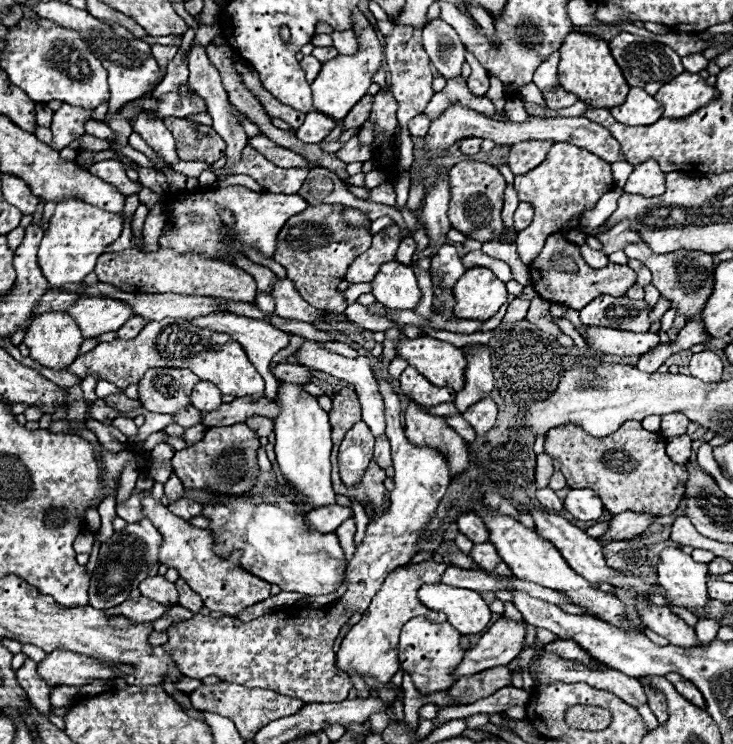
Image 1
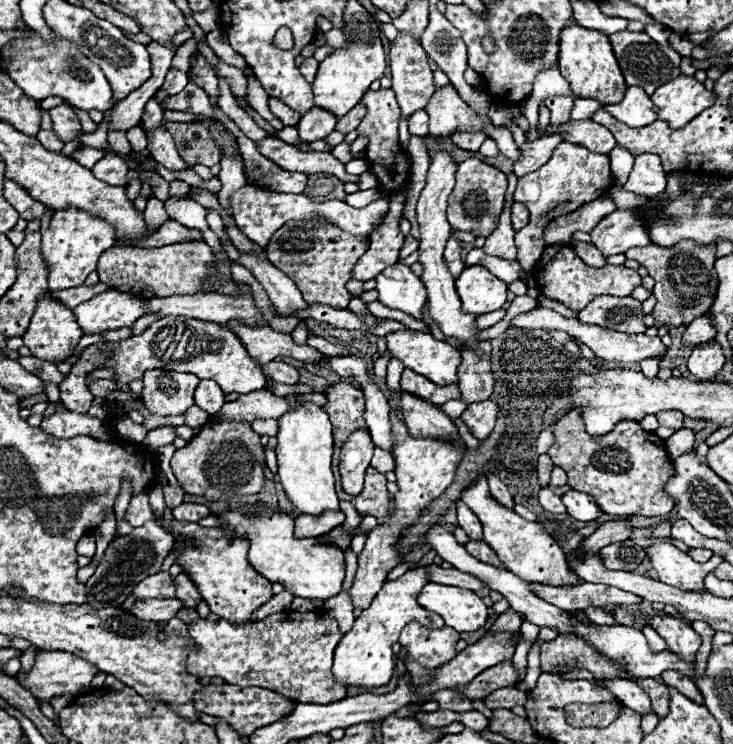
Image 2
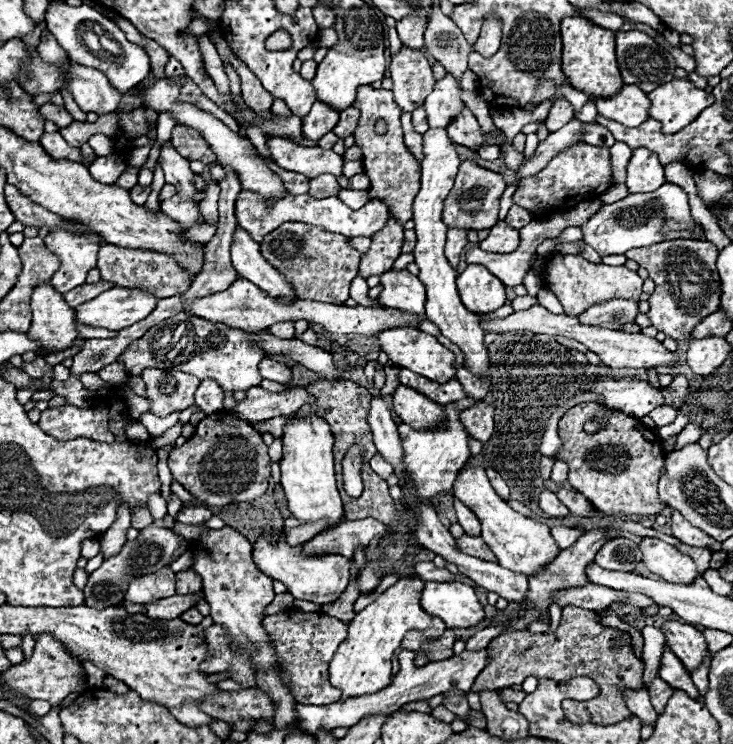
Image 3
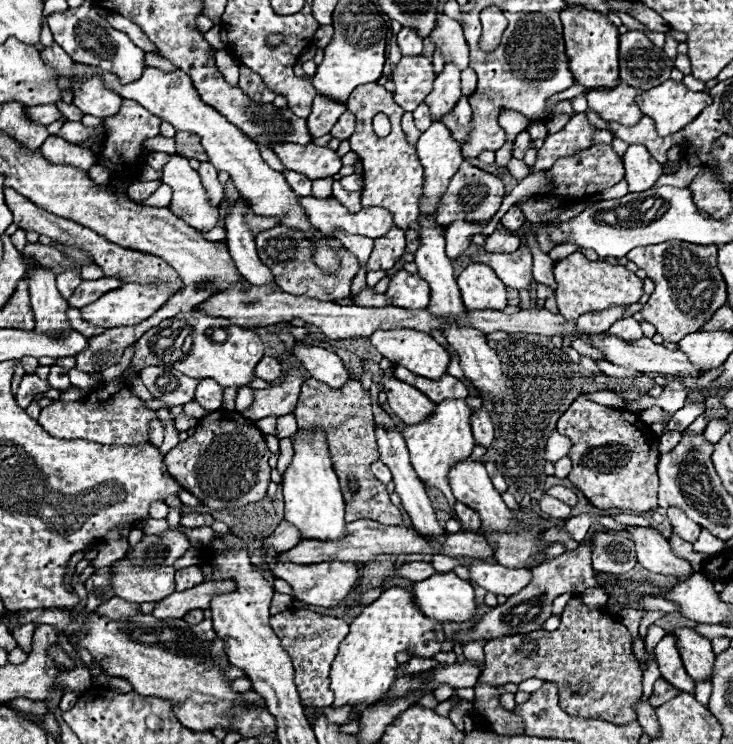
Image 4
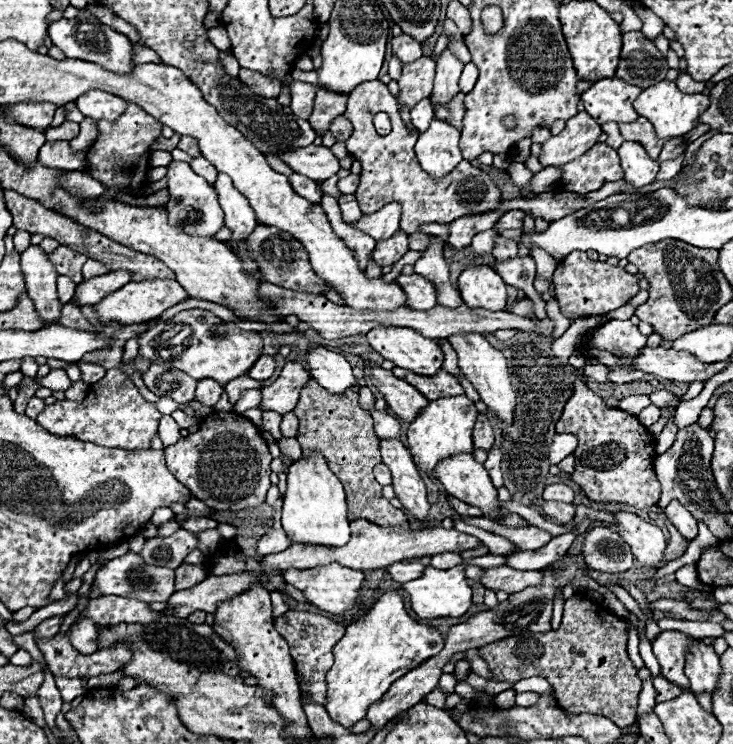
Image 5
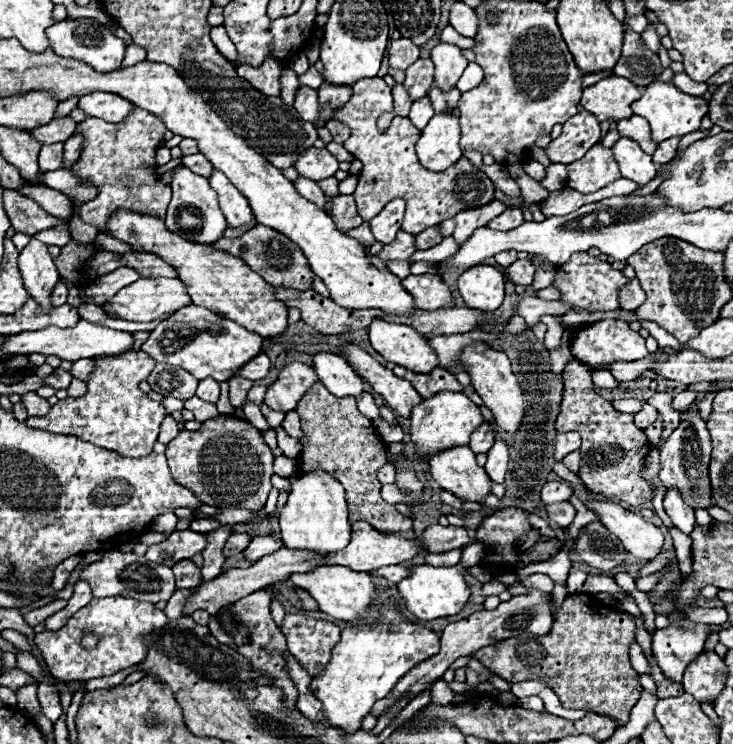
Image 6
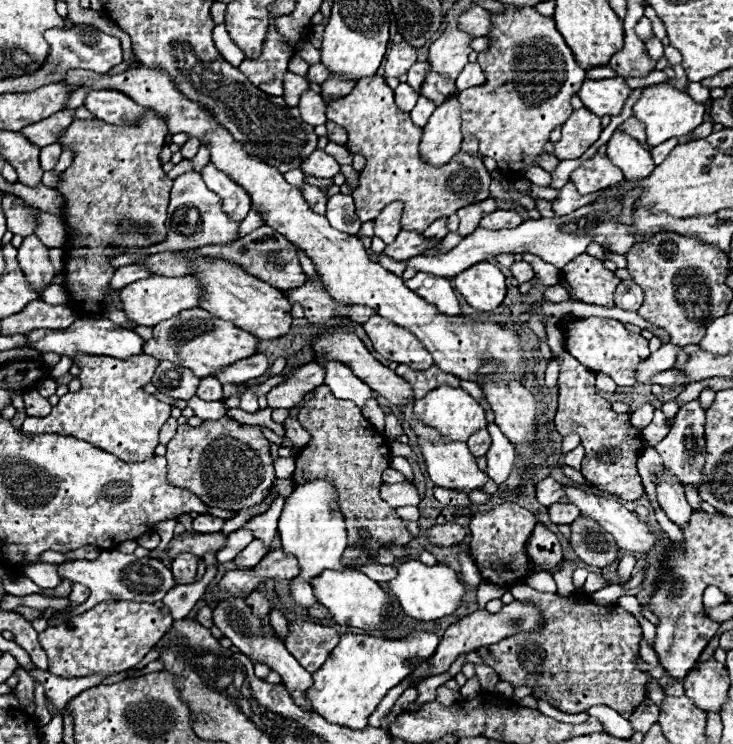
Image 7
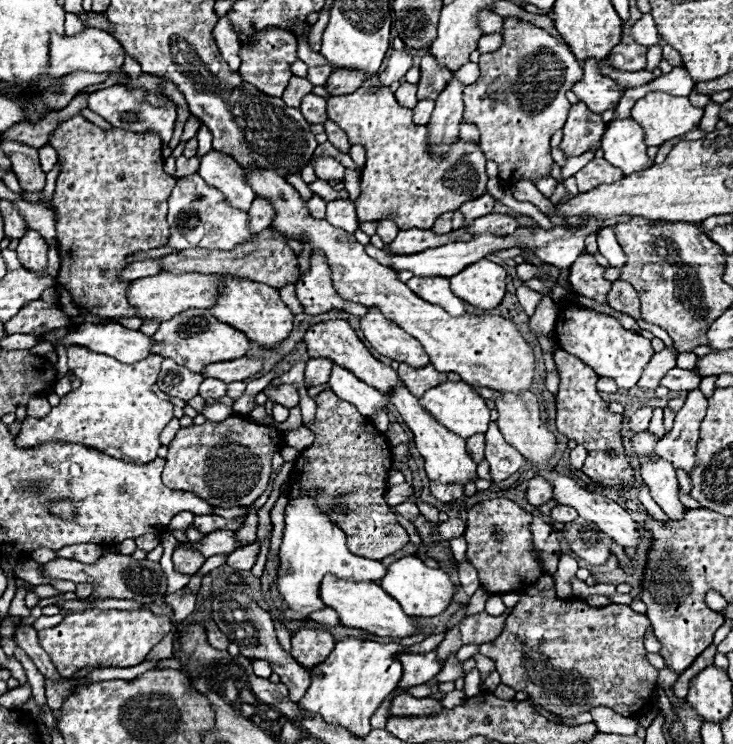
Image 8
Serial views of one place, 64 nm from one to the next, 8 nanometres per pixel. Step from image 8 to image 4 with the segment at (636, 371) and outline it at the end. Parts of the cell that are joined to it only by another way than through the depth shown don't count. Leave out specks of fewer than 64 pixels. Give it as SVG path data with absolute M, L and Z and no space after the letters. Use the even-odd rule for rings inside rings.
M624 318L624 320L616 320L616 324L612 324L612 328L606 330L610 336L620 336L620 340L640 340L644 338L640 322L636 322L634 318Z

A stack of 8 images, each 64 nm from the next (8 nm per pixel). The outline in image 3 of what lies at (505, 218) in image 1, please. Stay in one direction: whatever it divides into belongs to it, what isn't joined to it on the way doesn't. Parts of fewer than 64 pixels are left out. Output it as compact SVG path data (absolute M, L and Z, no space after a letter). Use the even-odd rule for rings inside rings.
M498 222L486 240L480 242L480 248L486 252L494 252L494 254L510 254L518 248L520 238L518 238L518 230L506 226L506 222Z

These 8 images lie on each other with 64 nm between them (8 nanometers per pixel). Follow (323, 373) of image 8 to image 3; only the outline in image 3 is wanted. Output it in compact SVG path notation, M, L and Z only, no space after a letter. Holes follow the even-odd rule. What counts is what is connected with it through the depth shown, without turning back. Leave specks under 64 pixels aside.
M256 386L248 390L246 400L236 404L232 412L242 420L262 422L276 416L290 416L310 400L312 396L302 386L290 386L284 392L268 392Z

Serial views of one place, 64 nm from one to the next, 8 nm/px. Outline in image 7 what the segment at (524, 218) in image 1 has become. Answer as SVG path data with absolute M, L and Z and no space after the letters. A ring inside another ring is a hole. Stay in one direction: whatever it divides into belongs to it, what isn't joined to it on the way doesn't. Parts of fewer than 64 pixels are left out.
M496 210L492 212L492 216L486 216L484 220L480 220L478 228L516 228L516 224L520 224L522 218L518 212L514 210Z

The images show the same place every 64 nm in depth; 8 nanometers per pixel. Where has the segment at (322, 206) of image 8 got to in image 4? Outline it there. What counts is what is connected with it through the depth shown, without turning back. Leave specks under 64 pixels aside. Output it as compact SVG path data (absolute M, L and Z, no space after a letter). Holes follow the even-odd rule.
M284 172L290 188L298 194L298 196L310 196L312 194L312 182L296 172Z

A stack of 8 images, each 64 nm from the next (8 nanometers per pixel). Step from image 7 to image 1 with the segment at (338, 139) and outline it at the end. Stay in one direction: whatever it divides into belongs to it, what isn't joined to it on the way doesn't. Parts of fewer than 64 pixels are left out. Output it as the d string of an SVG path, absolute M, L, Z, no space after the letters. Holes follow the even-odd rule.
M366 94L366 96L356 104L356 108L352 108L352 112L348 112L348 116L342 120L342 128L344 128L344 130L360 128L360 126L368 120L370 110L372 110L372 96Z

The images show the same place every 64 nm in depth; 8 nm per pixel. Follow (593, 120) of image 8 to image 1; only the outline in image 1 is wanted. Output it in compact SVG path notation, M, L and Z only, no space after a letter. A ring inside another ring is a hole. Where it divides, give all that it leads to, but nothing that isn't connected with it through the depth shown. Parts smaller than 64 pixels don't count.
M526 140L526 142L514 144L508 154L510 170L516 176L530 172L532 168L536 168L536 164L544 162L544 156L548 154L548 148L552 148L552 144L554 140Z

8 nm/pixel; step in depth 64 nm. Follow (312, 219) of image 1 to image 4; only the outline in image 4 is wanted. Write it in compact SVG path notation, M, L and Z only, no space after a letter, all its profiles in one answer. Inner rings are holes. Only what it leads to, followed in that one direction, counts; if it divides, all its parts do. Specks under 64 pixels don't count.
M274 226L270 230L264 230L264 232L256 234L254 242L256 242L256 248L258 248L260 260L270 268L270 272L274 276L274 282L284 292L310 296L310 298L318 298L318 300L330 300L330 302L340 300L340 298L348 298L352 278L358 272L358 260L348 250L344 250L342 244L336 238L330 240L336 246L338 256L342 260L342 268L336 274L326 274L312 262L312 252L314 252L312 244L298 230L292 230L292 228L286 228L286 226Z

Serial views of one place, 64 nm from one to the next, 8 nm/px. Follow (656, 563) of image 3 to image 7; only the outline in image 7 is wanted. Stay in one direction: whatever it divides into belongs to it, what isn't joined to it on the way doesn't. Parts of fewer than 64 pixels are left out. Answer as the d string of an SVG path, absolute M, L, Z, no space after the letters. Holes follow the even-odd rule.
M562 484L562 486L564 486L564 498L566 498L570 504L578 506L578 510L580 510L582 516L586 516L586 518L598 522L608 534L612 534L614 540L616 540L616 544L618 544L622 550L648 552L648 550L652 550L654 544L658 542L656 532L654 532L648 524L640 522L640 520L636 518L636 514L634 514L634 512L628 512L622 504L618 504L618 502L614 502L614 500L608 500L608 498L594 496L594 494L586 494L586 492L582 492L582 490L570 486L570 484Z

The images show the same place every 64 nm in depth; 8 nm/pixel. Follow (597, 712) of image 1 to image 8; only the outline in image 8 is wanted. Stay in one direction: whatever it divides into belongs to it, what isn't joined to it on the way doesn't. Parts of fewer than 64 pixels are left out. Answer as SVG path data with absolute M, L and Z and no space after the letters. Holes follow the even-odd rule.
M526 590L520 594L522 598L512 608L504 634L492 640L492 644L480 646L480 654L496 662L496 672L502 676L502 684L514 688L516 692L526 692L528 698L538 706L564 718L592 712L598 706L612 708L616 714L626 718L634 718L640 712L652 708L652 692L658 684L658 670L646 660L644 636L650 628L650 620L644 614L634 612L624 604L592 608L580 600L528 596Z

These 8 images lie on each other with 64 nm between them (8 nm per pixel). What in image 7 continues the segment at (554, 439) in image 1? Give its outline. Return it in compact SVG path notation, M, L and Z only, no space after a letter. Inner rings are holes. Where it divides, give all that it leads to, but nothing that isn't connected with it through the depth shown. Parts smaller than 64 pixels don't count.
M566 350L556 354L556 362L560 364L560 378L558 378L558 412L554 418L556 430L564 436L578 434L582 446L586 448L586 456L582 460L582 474L588 484L616 494L624 500L636 500L644 494L636 460L642 454L642 434L630 426L628 414L618 414L610 408L602 396L596 394L594 380L596 374L590 368L584 368L574 356Z

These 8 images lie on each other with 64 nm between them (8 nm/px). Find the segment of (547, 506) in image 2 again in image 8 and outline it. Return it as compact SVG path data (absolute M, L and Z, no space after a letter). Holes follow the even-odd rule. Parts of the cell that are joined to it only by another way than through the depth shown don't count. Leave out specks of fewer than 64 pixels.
M554 506L552 512L550 512L550 518L556 520L556 522L562 522L562 524L568 524L576 518L576 510L574 508L566 508L566 506Z

